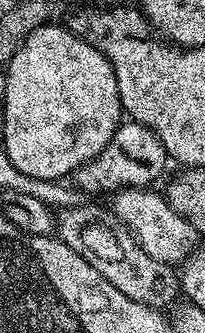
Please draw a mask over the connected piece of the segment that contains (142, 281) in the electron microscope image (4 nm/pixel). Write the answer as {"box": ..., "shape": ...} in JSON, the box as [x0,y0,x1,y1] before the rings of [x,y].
{"box":[55,205,181,307],"shape":[[[77,205],[61,211],[59,209],[56,218],[55,233],[58,240],[67,243],[76,254],[87,260],[87,263],[91,263],[113,287],[118,288],[129,299],[144,305],[165,307],[169,297],[178,296],[181,293],[180,276],[174,266],[170,262],[153,259],[151,255],[143,251],[133,233],[108,208],[103,209],[97,205]]]}

